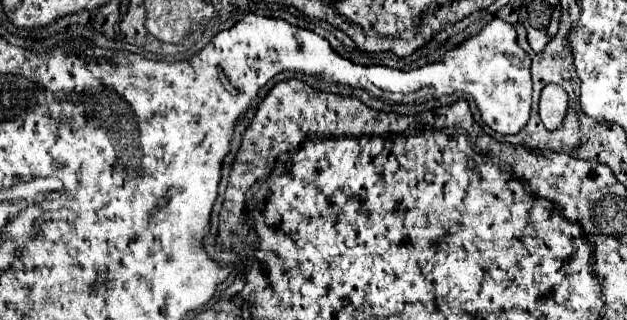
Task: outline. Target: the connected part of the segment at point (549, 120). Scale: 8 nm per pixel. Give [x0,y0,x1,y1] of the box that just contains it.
[539,84,569,130]

